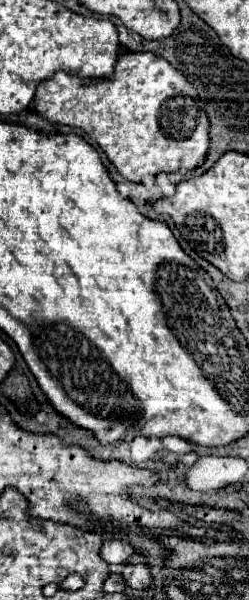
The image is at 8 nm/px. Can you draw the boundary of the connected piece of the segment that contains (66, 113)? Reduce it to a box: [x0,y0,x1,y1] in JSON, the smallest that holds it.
[34,53,210,183]

